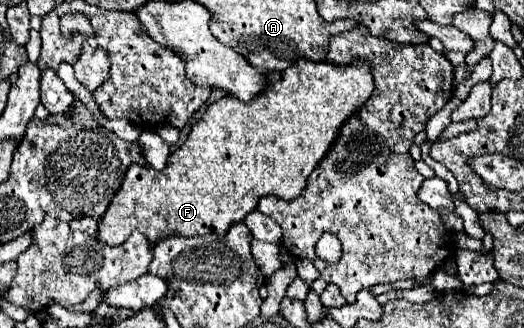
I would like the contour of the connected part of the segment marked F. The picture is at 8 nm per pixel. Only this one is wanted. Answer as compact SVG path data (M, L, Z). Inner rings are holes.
M299 58L293 66L283 72L269 72L269 88L259 94L261 98L249 104L239 102L233 96L223 96L213 102L203 118L193 124L187 140L179 146L165 166L165 170L153 170L151 166L129 166L123 186L113 196L107 212L99 218L97 240L107 246L123 244L133 230L145 234L151 244L161 242L169 234L217 234L225 236L233 222L243 222L253 212L263 196L277 196L281 200L295 200L305 184L311 170L325 156L333 140L337 138L339 126L353 114L373 92L373 76L369 64L355 60L347 66L335 66L331 62L313 62Z

